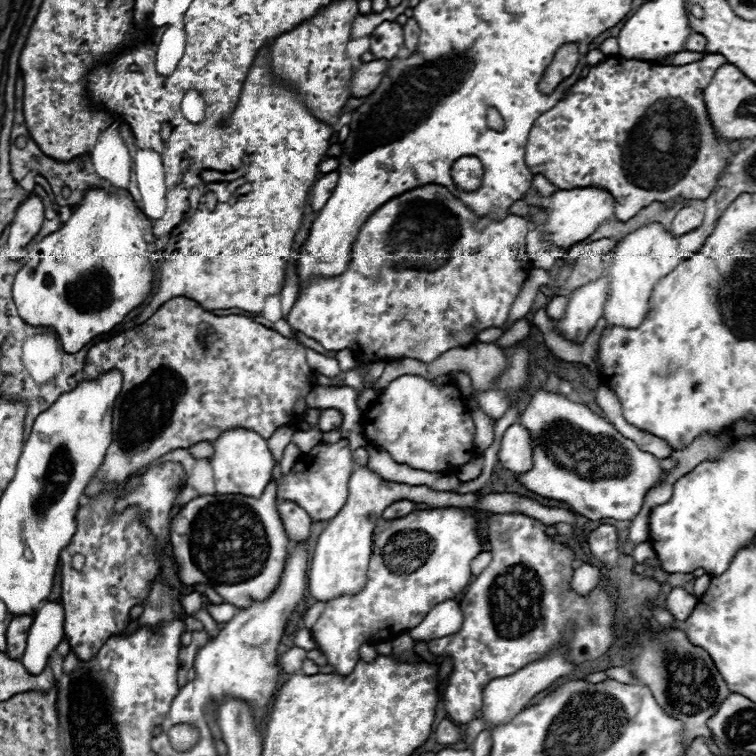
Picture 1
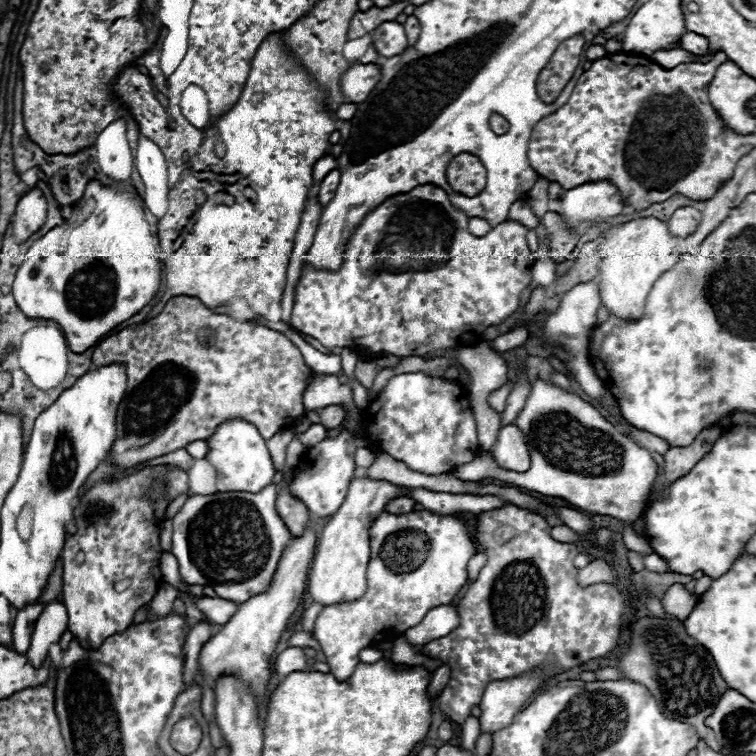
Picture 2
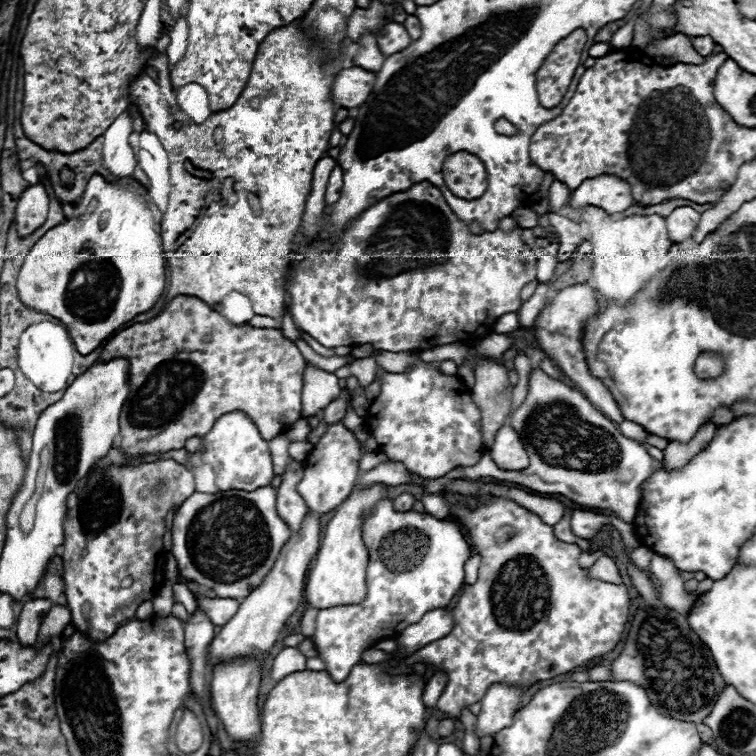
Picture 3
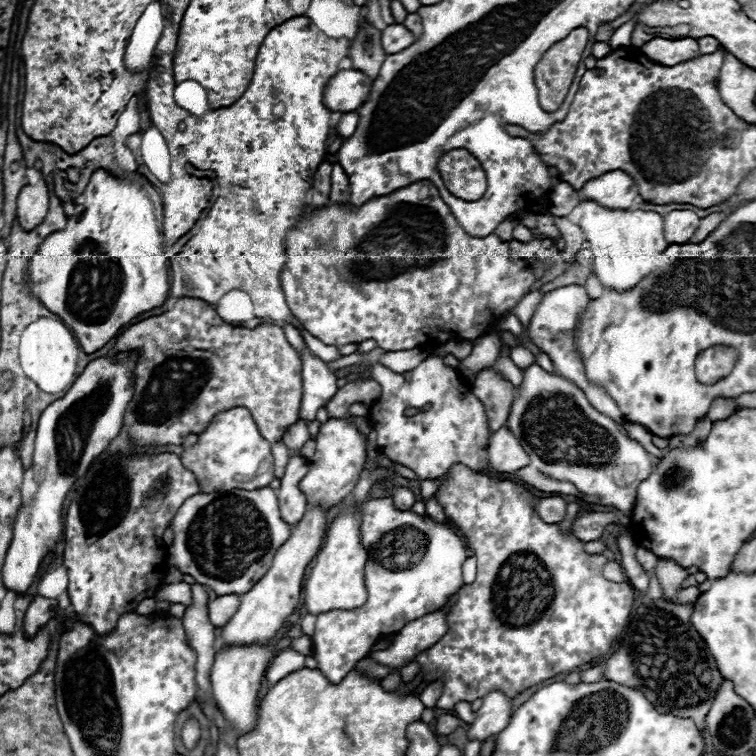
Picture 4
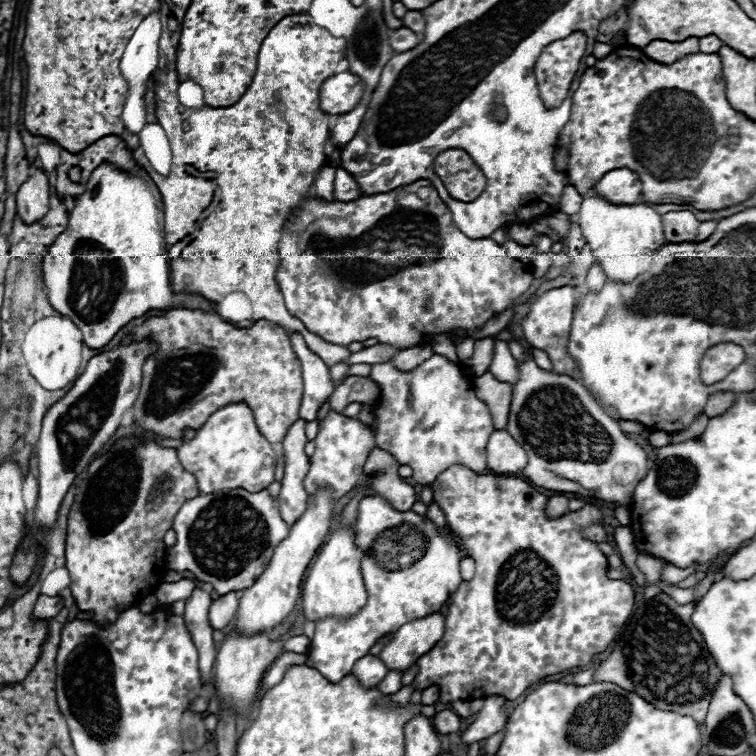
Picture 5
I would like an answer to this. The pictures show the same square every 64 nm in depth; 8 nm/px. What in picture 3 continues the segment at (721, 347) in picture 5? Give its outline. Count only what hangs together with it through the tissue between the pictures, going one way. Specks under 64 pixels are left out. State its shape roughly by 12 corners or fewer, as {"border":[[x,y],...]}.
{"border":[[702,352],[696,360],[698,378],[718,378],[724,372],[720,354]]}

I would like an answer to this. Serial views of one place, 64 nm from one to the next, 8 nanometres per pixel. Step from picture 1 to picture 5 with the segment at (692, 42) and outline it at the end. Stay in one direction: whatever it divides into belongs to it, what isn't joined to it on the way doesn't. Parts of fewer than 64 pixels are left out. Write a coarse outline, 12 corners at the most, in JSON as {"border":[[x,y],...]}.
{"border":[[718,36],[700,38],[700,50],[718,52],[724,42]]}

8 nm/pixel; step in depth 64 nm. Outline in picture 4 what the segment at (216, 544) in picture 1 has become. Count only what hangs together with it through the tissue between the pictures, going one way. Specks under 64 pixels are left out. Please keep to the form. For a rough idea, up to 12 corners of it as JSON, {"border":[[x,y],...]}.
{"border":[[200,492],[168,564],[248,592],[290,536],[276,492]]}

